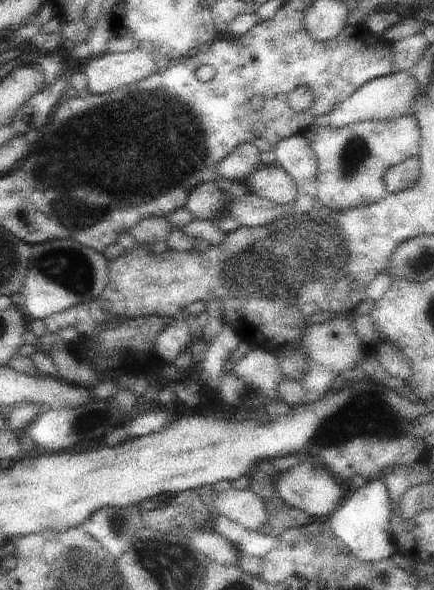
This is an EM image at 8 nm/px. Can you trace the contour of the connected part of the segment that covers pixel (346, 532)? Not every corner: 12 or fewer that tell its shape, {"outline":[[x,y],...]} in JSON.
{"outline":[[378,477],[350,491],[326,521],[354,557],[398,553],[390,493]]}

